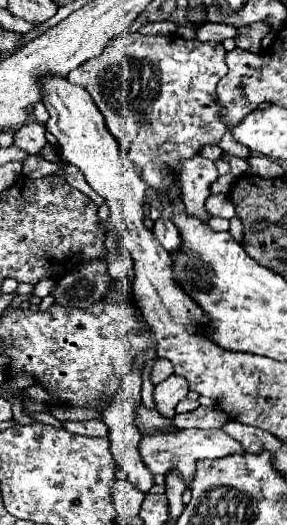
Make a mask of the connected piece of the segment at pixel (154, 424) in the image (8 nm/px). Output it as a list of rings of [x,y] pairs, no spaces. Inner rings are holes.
[[[143,404],[137,408],[137,426],[143,430],[143,434],[157,434],[161,432],[159,428],[169,426],[171,420],[169,418],[161,418],[161,414],[157,414],[157,410],[147,410]]]

